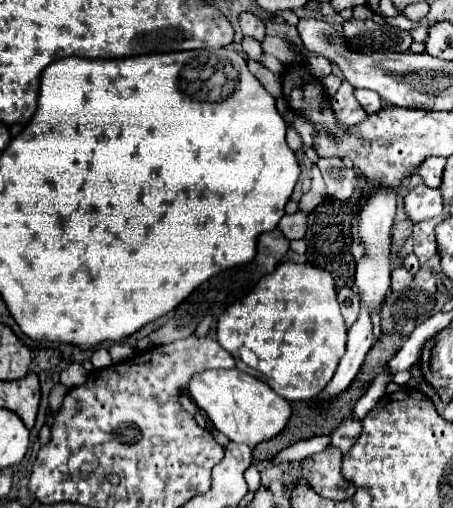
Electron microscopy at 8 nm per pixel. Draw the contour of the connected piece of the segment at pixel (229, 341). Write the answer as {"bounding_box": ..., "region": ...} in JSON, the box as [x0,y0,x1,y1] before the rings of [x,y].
{"bounding_box":[217,261,347,401],"region":[[[283,261],[271,275],[259,279],[255,289],[233,303],[217,321],[219,345],[235,357],[239,371],[267,383],[287,401],[307,401],[319,395],[331,381],[339,359],[346,349],[347,327],[343,323],[337,289],[331,273],[313,265]]]}

